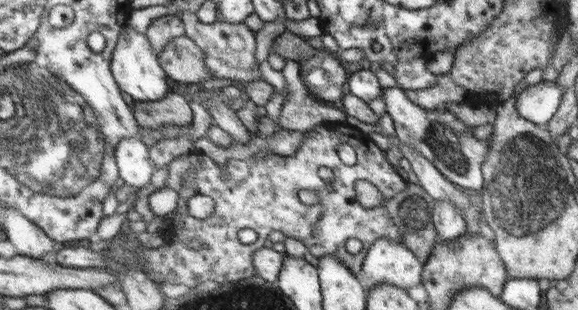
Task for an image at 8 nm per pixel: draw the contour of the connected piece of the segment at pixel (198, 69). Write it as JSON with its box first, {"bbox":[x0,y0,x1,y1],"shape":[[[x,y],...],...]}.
{"bbox":[158,35,214,85],"shape":[[[186,35],[169,40],[158,56],[161,68],[170,79],[197,85],[214,79],[204,64],[204,53],[200,47]]]}

